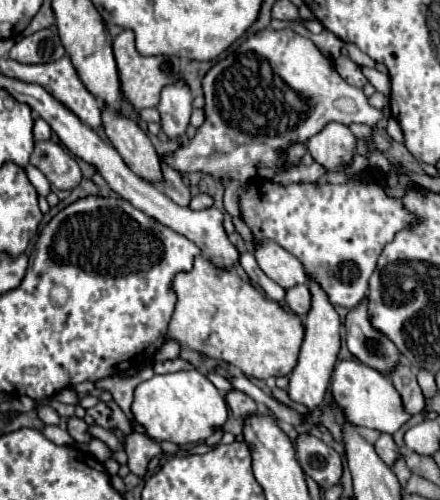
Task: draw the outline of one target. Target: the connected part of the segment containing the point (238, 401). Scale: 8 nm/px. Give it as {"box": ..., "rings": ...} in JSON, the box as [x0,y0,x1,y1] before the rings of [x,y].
{"box":[226,391,258,421],"rings":[[[230,391],[226,395],[226,401],[228,401],[234,417],[238,417],[242,421],[252,417],[252,415],[258,415],[258,405],[254,403],[254,399],[250,399],[248,395],[244,395],[240,391]]]}

